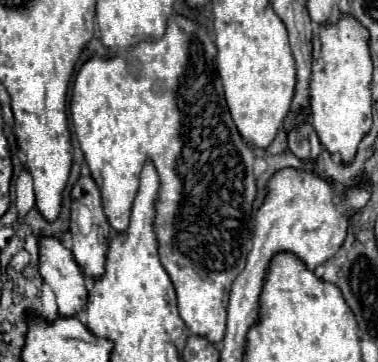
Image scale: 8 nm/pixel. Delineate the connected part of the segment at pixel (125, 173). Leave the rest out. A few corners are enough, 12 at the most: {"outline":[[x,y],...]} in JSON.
{"outline":[[203,26],[93,56],[75,134],[115,232],[145,162],[179,316],[213,344],[255,154]]}

